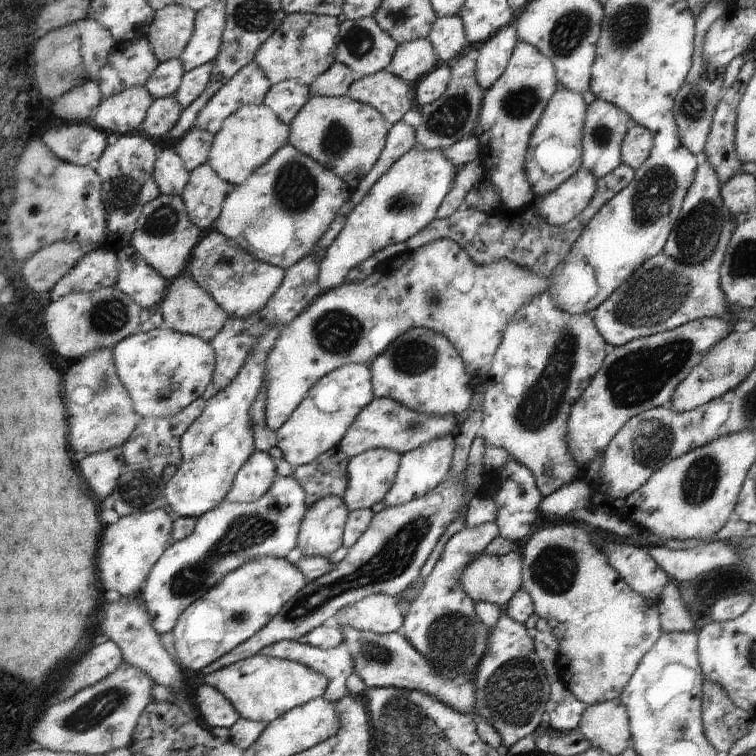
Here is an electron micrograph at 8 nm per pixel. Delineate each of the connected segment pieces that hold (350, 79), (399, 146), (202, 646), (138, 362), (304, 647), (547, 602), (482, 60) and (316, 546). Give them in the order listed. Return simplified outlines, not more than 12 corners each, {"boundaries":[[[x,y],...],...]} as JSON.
{"boundaries":[[[341,62],[309,84],[311,96],[341,97],[361,76]],[[392,125],[378,162],[352,191],[350,212],[403,154],[418,146],[415,128]],[[285,558],[225,574],[172,629],[202,670],[254,636],[308,581]],[[168,326],[111,351],[141,417],[178,414],[215,369],[206,339]],[[281,640],[259,653],[303,664],[328,680],[324,694],[334,703],[351,694],[355,672],[342,643],[321,649]],[[572,524],[520,545],[521,587],[585,705],[618,699],[662,633]],[[508,25],[482,44],[475,79],[483,91],[502,76],[518,41]],[[338,497],[307,509],[302,557],[329,557],[343,545],[350,510]]]}

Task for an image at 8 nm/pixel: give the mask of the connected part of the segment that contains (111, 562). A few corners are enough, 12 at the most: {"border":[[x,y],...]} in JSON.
{"border":[[168,509],[104,525],[98,578],[134,597],[169,545]]}

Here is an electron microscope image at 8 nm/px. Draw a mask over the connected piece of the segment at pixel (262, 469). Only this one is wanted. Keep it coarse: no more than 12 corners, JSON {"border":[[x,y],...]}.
{"border":[[255,450],[236,473],[225,500],[262,498],[277,475],[267,452]]}

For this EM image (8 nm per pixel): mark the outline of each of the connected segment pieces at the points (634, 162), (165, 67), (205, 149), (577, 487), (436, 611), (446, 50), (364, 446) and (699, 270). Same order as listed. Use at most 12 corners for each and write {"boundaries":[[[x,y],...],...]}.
{"boundaries":[[[631,124],[621,146],[624,164],[636,170],[650,156],[653,134]],[[179,58],[161,62],[145,87],[155,99],[172,97],[184,73]],[[192,127],[174,148],[188,172],[207,163],[214,135]],[[578,479],[543,497],[544,515],[587,508],[590,485]],[[498,535],[451,536],[402,631],[443,679],[472,678],[490,630],[459,578]],[[457,14],[437,17],[427,38],[440,64],[470,44]],[[374,397],[338,447],[403,455],[446,435],[459,414],[419,413]],[[735,229],[683,263],[646,259],[591,312],[625,345],[712,317],[738,320],[718,269]]]}

